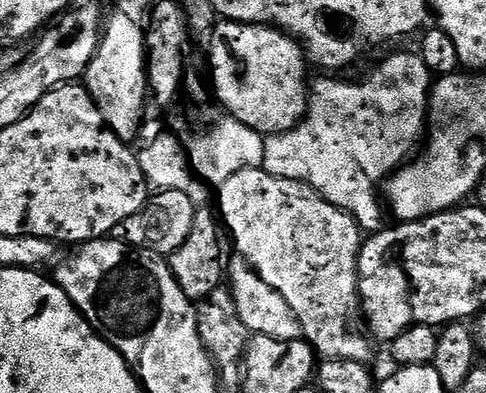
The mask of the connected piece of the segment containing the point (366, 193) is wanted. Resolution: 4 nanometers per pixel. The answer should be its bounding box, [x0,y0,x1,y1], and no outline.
[264,51,434,233]

